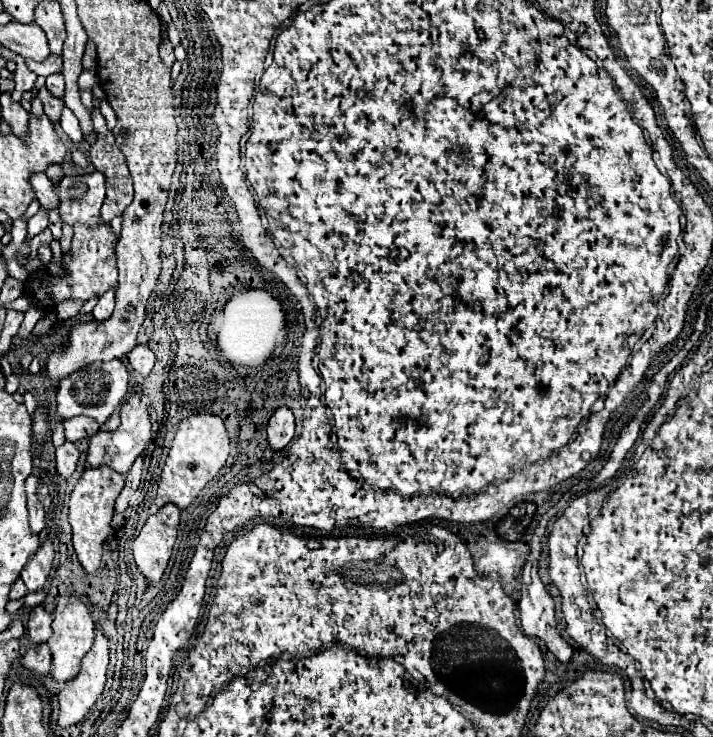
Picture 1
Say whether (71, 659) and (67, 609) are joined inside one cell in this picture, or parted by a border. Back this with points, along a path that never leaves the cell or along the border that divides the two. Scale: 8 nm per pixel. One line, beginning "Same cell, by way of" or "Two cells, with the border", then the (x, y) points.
Same cell, by way of (66, 639)

